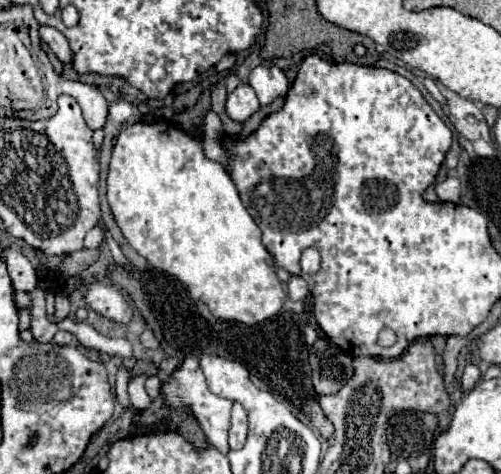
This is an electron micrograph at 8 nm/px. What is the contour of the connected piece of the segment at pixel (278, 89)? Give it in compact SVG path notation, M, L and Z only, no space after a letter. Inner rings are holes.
M278 67L252 69L250 85L260 99L260 105L270 105L274 99L286 95L290 89L290 83L288 83L284 71L280 71Z

